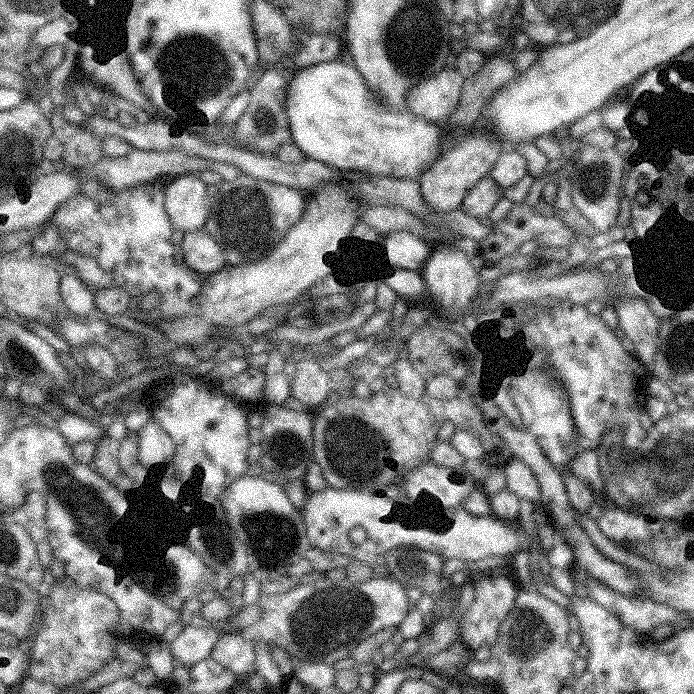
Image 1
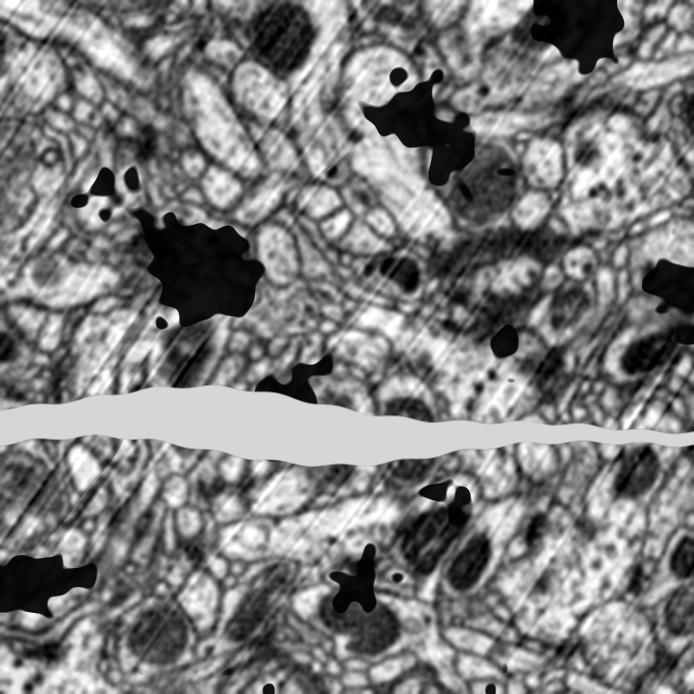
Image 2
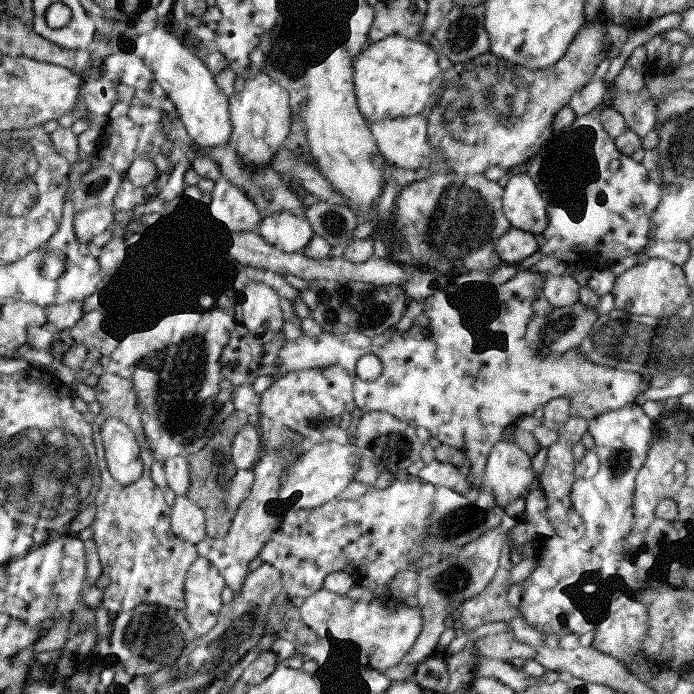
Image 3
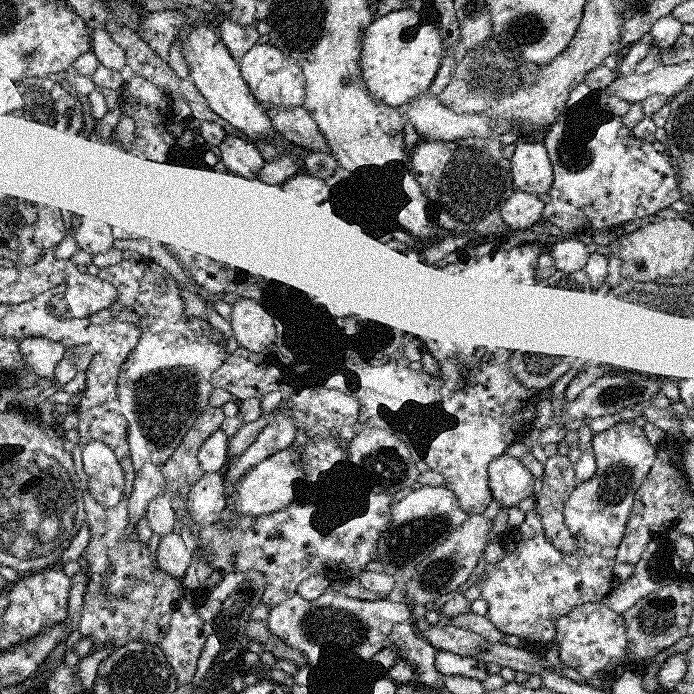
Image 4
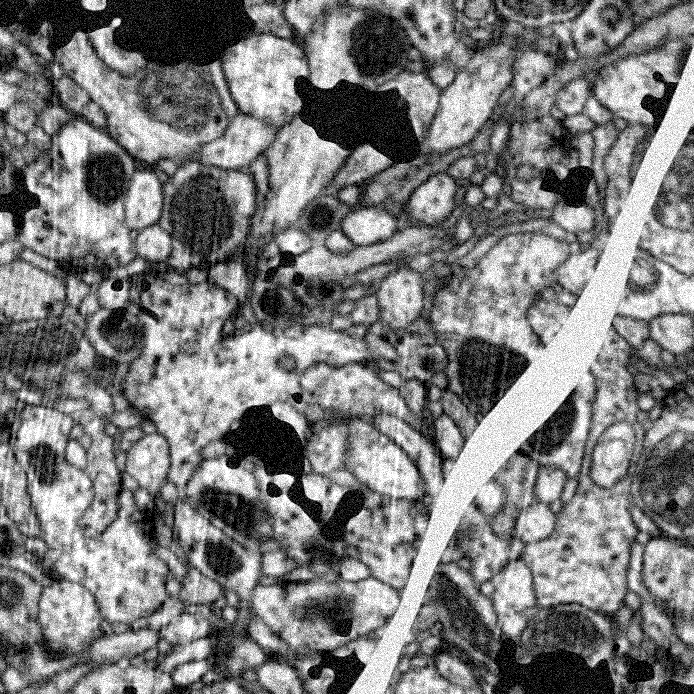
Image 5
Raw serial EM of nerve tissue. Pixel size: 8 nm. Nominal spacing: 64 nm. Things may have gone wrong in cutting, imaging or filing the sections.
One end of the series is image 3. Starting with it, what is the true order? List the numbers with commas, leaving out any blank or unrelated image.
3, 5, 4, 2, 1

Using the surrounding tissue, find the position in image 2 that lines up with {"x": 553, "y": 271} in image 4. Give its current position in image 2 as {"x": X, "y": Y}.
{"x": 565, "y": 276}

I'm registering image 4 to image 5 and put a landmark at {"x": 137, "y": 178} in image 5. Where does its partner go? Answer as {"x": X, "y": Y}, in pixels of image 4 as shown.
{"x": 541, "y": 150}

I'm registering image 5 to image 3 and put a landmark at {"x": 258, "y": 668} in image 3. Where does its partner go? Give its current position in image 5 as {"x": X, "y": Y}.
{"x": 453, "y": 665}

